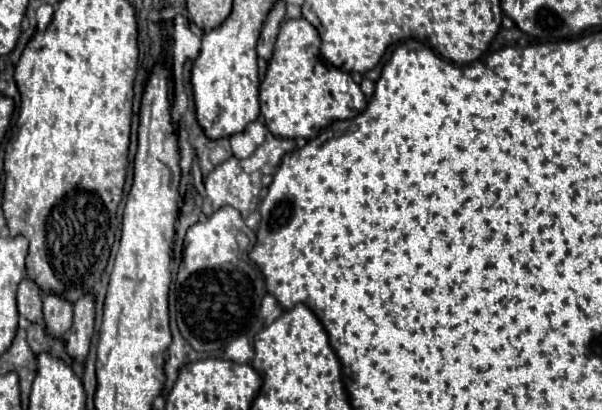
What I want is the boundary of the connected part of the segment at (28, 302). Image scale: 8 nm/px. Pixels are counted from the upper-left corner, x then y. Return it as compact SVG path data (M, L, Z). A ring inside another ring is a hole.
M27 278L19 284L17 290L17 310L23 318L27 318L31 324L33 322L43 322L43 312L41 312L41 292L37 284L29 282Z

